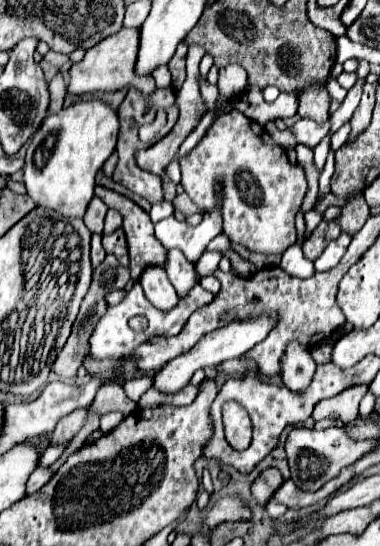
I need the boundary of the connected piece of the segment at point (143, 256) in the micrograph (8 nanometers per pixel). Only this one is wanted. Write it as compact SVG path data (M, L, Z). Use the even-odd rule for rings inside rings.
M97 186L95 196L101 198L109 208L119 210L119 214L123 216L123 230L127 236L129 258L131 258L131 264L129 264L131 280L139 282L145 266L165 266L167 250L155 238L153 222L149 220L149 214L129 198L115 194L107 188Z

